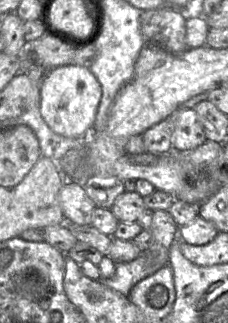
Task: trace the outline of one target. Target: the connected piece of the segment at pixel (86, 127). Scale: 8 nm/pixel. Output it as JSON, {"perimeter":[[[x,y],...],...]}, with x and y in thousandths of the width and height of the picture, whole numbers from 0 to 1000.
{"perimeter":[[[311,195],[228,211],[171,285],[180,356],[232,409],[298,427],[364,427],[404,409],[447,272],[390,211]]]}

